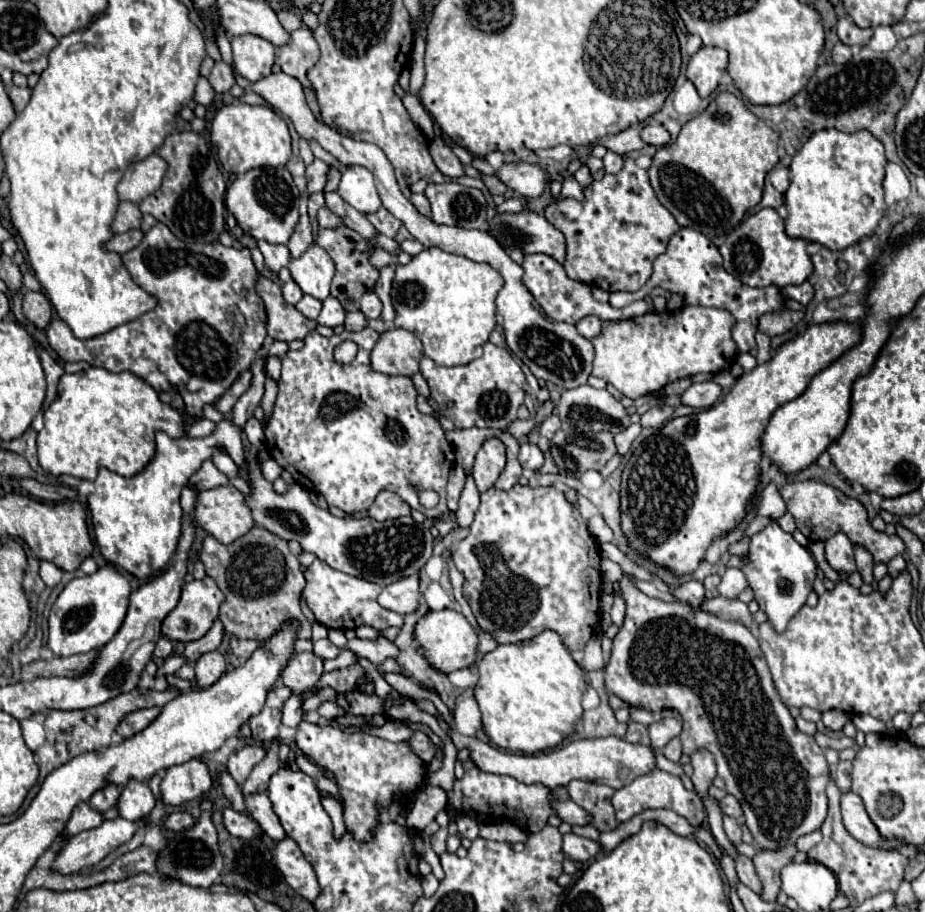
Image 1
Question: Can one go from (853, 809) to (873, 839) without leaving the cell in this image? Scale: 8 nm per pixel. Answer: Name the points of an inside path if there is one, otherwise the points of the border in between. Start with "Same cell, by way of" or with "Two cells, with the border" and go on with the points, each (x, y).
Same cell, by way of (870, 830)

